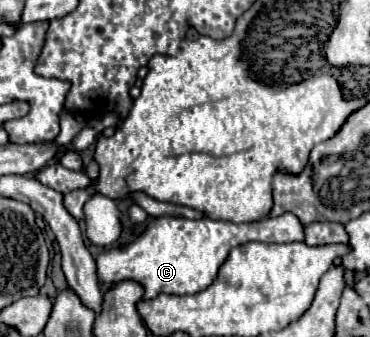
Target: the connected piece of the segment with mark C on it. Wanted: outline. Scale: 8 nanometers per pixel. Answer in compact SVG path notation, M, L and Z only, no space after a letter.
M292 213L280 217L264 217L262 221L252 223L232 223L222 219L184 219L184 217L158 217L148 229L136 237L128 247L108 249L98 255L98 279L102 283L116 283L124 279L138 281L146 293L144 299L152 299L160 293L188 295L204 291L216 277L218 267L228 257L228 251L236 245L250 241L264 243L290 243L304 241L304 229Z

